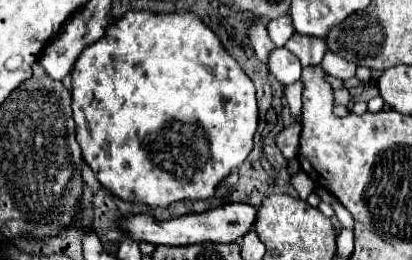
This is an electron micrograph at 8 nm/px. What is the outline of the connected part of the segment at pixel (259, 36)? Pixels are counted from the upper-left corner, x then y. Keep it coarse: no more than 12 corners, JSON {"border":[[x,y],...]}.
{"border":[[255,21],[249,39],[257,57],[267,63],[271,43],[263,21]]}

